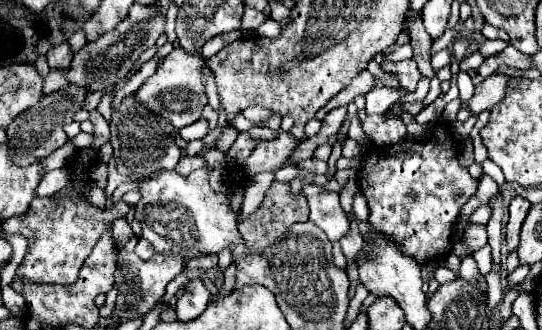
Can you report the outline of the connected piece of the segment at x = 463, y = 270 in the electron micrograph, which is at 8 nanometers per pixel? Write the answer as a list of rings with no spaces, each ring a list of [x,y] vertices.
[[[468,256],[461,261],[460,276],[468,282],[472,282],[478,286],[478,290],[487,296],[487,282],[485,277],[480,274],[477,264],[472,256]]]

